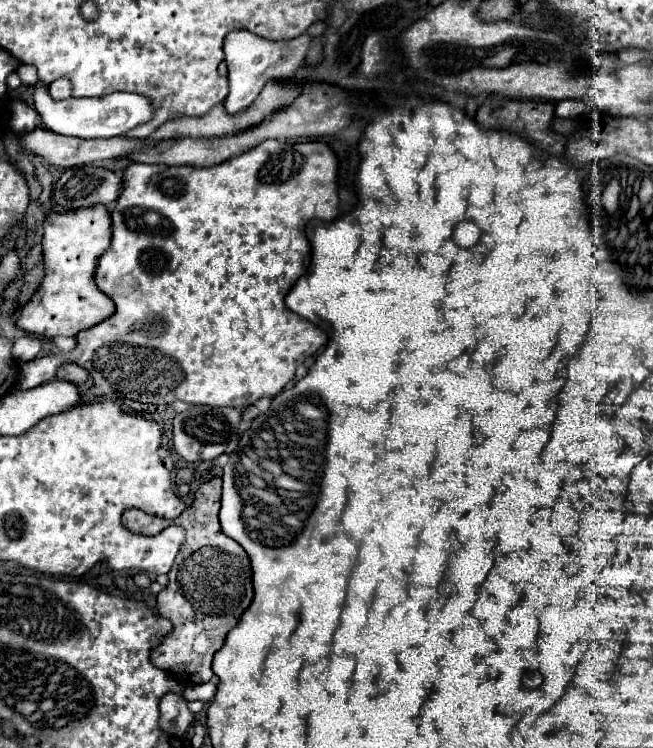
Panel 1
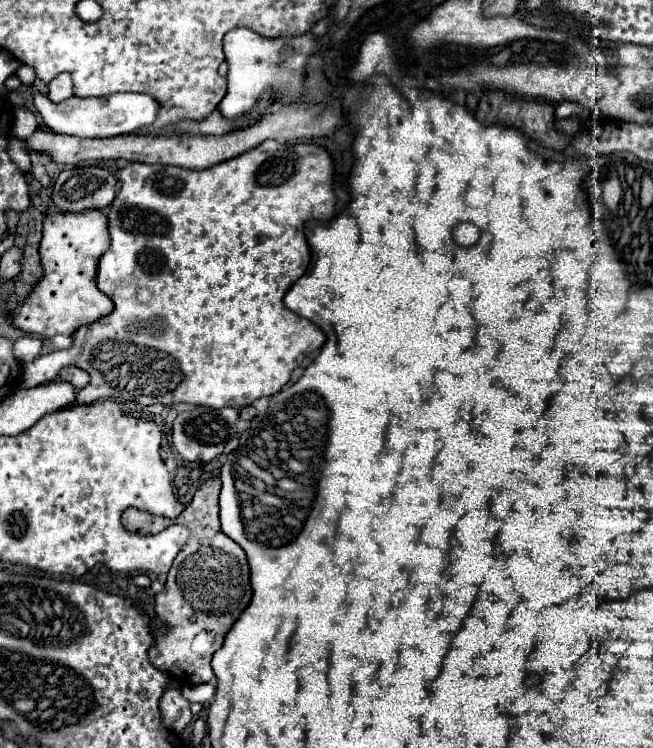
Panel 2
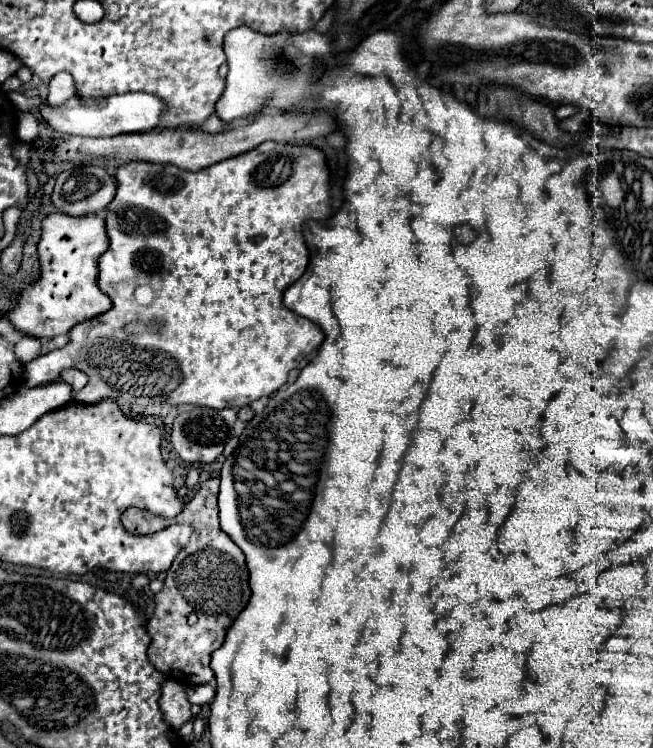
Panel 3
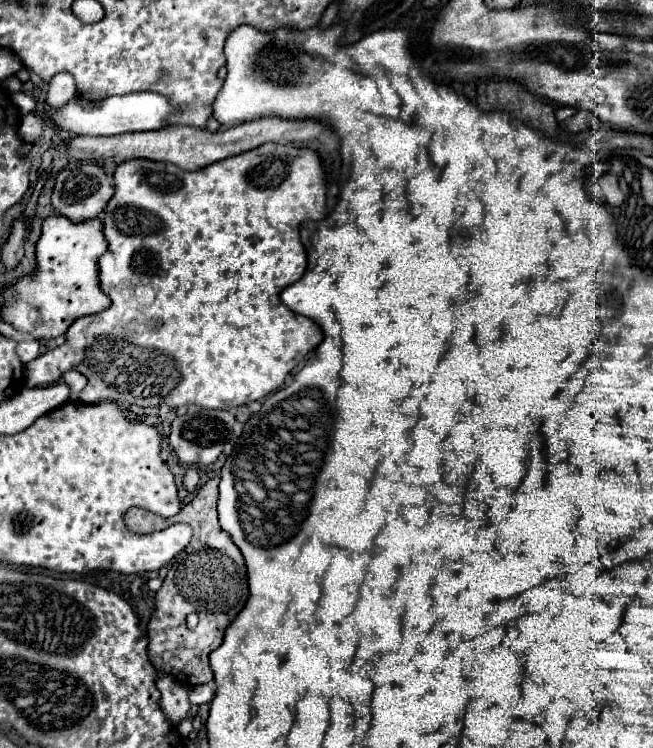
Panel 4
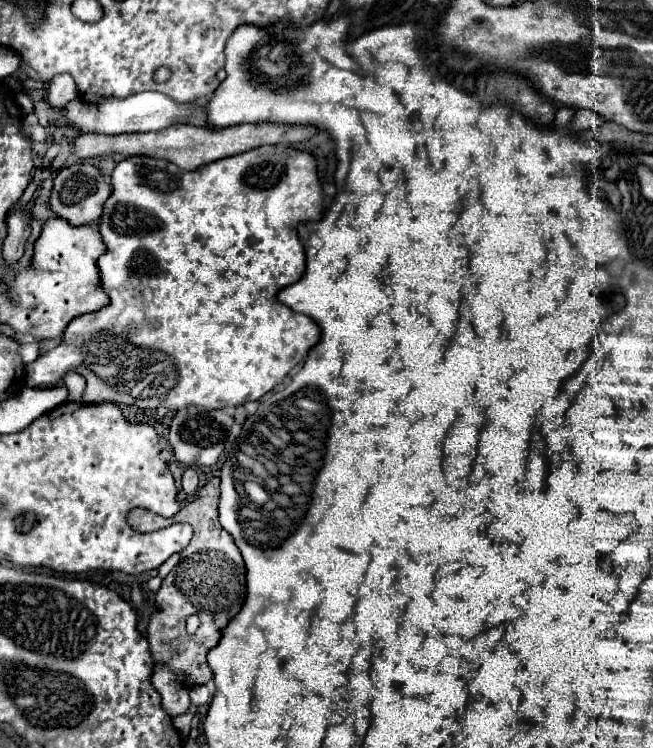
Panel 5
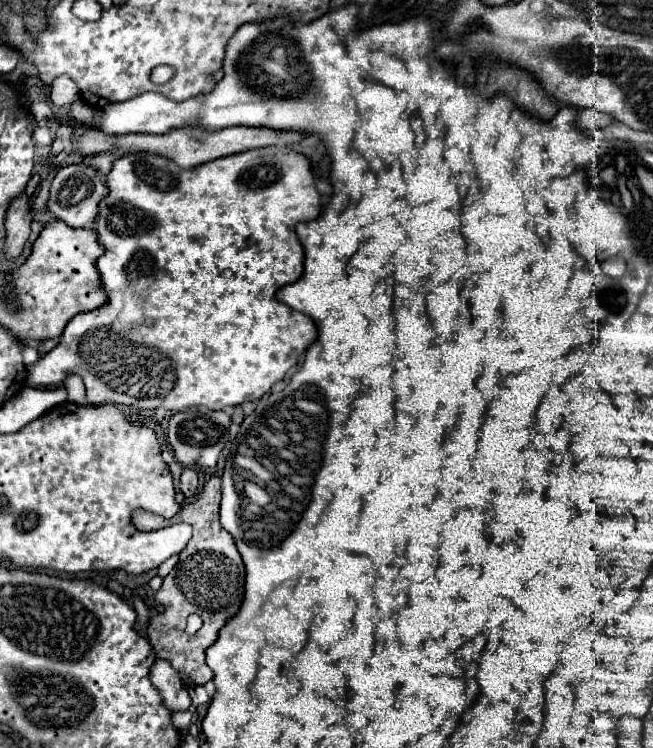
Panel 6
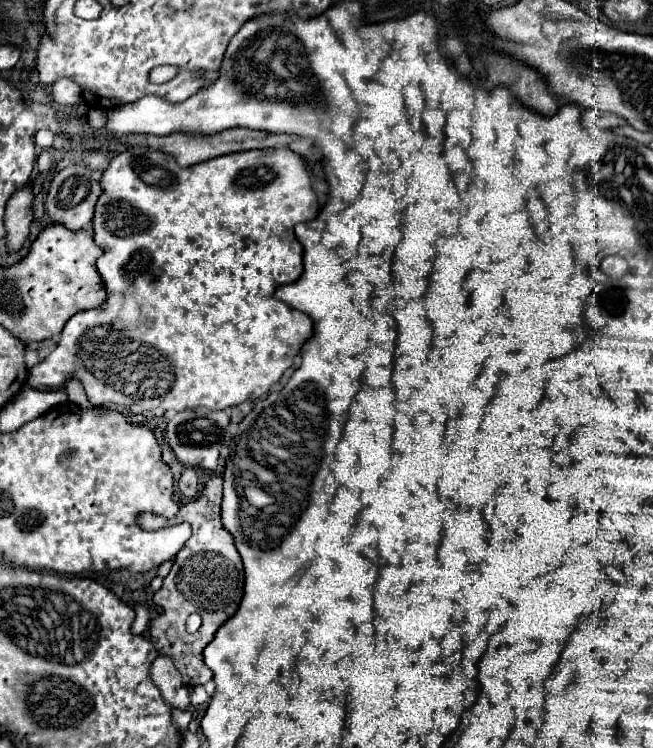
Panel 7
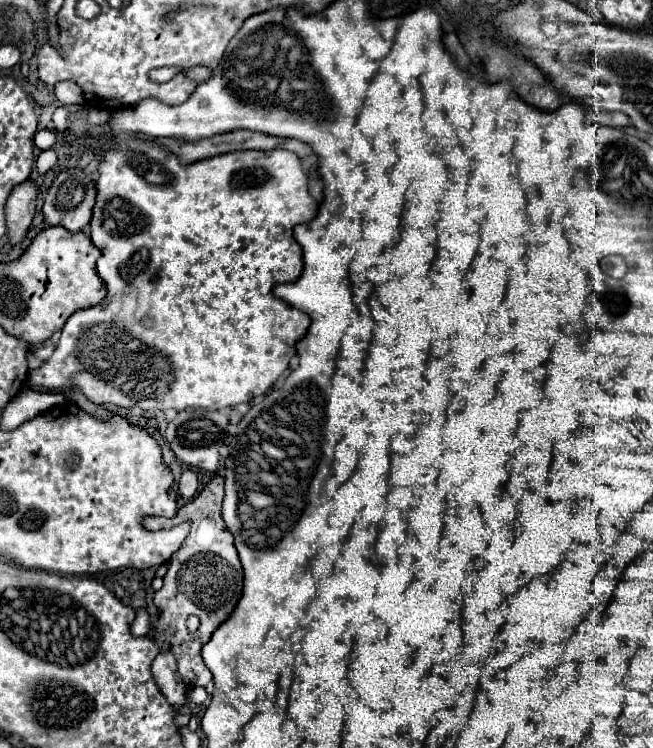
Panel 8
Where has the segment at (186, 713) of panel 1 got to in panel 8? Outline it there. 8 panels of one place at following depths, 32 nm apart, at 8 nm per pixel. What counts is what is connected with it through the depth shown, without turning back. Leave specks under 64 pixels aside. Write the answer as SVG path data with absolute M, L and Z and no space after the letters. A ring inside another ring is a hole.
M160 652L152 664L152 674L156 678L156 684L160 686L162 694L168 698L168 702L174 704L186 704L186 684L182 676L178 674L176 656L172 652Z

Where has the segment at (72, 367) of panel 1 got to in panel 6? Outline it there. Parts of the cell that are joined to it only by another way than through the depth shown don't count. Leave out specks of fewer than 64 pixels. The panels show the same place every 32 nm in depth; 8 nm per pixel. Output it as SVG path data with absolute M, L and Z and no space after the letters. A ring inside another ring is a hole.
M68 376L64 380L64 388L68 390L68 400L74 402L74 404L80 404L80 406L88 406L86 402L86 394L84 394L84 384L82 384L82 378L80 376Z

